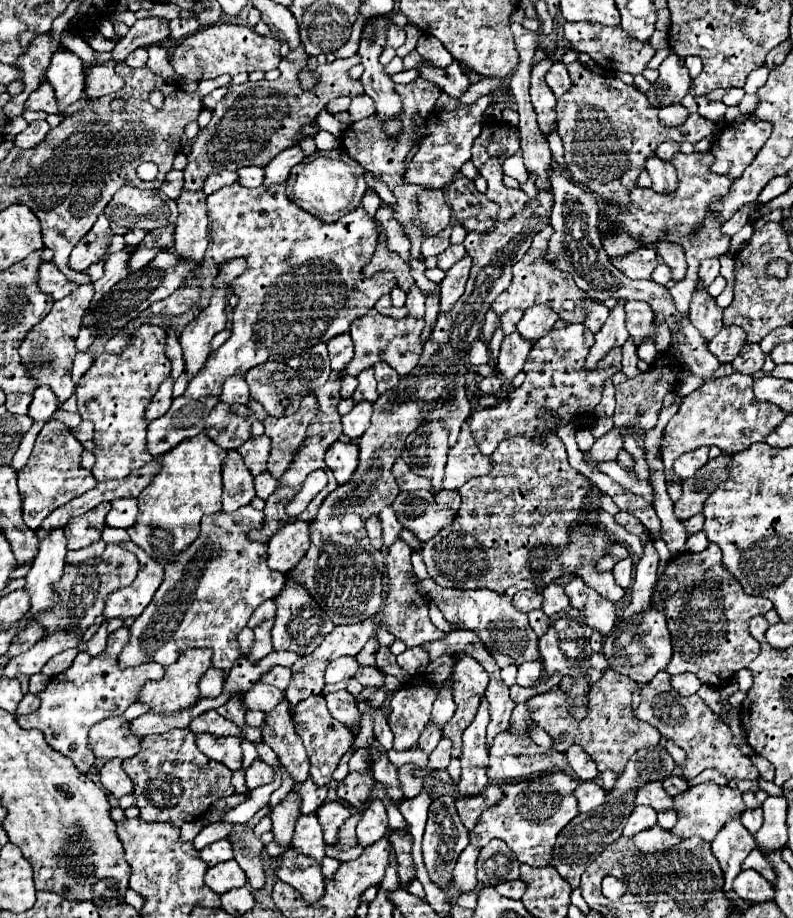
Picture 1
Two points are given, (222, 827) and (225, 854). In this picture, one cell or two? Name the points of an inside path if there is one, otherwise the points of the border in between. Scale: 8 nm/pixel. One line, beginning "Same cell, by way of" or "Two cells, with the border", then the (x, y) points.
Two cells, with the border (200, 851), (203, 850), (206, 846), (208, 846), (208, 844), (213, 844), (214, 842), (219, 842), (220, 840), (227, 839)

